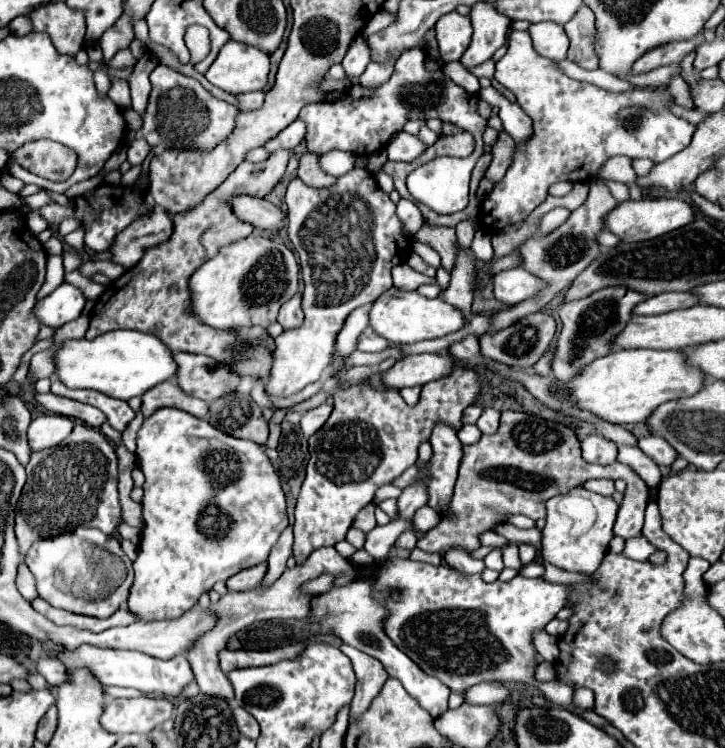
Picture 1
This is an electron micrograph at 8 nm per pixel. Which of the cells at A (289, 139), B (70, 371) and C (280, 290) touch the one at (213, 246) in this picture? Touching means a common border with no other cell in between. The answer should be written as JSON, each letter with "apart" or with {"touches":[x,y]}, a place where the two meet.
{"A":{"touches":[282,149]},"B":{"touches":[134,329]},"C":{"touches":[190,299]}}

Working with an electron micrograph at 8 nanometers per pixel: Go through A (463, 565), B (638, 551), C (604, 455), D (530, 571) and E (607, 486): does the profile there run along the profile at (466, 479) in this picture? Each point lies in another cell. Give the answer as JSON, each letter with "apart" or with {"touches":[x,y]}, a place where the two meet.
{"A":{"touches":[454,548]},"B":{"touches":[633,537]},"C":{"touches":[592,462]},"D":"apart","E":{"touches":[597,478]}}

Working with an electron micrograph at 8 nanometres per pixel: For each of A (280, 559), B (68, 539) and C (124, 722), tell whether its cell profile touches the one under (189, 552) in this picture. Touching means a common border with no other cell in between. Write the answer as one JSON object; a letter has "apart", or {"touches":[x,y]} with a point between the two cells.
{"A":{"touches":[276,541]},"B":{"touches":[132,583]},"C":"apart"}

